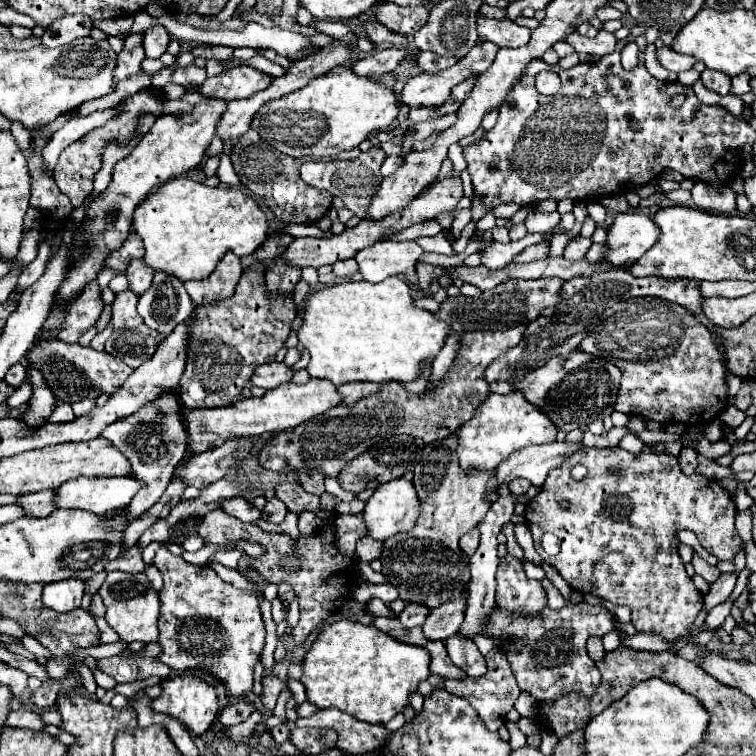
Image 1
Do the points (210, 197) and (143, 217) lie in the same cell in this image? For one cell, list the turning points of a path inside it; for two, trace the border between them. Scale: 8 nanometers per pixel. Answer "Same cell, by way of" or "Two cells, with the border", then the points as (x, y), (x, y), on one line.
Same cell, by way of (177, 207)

